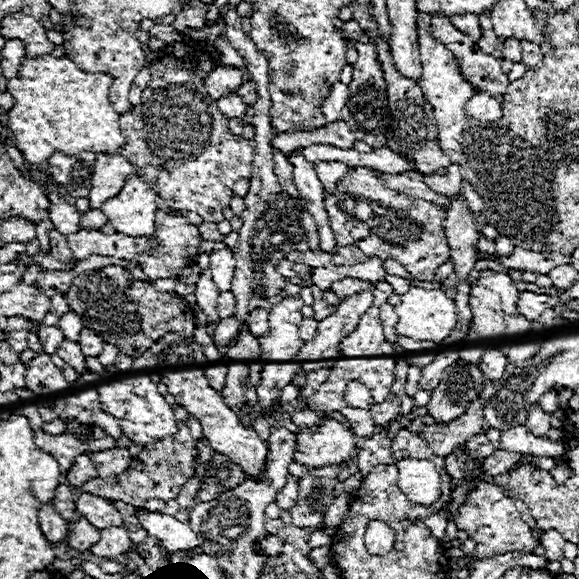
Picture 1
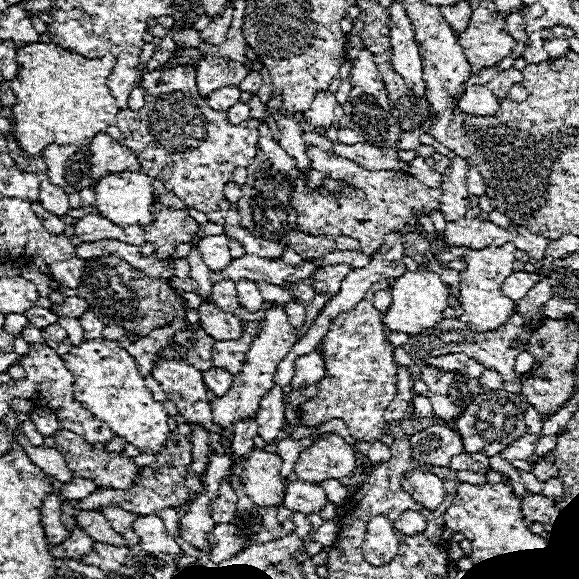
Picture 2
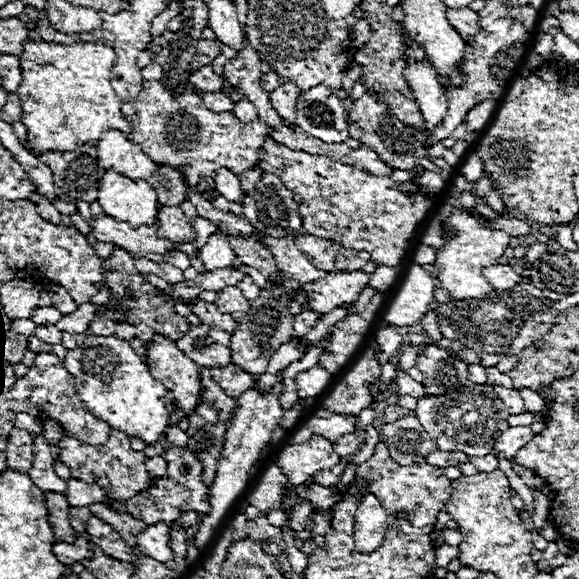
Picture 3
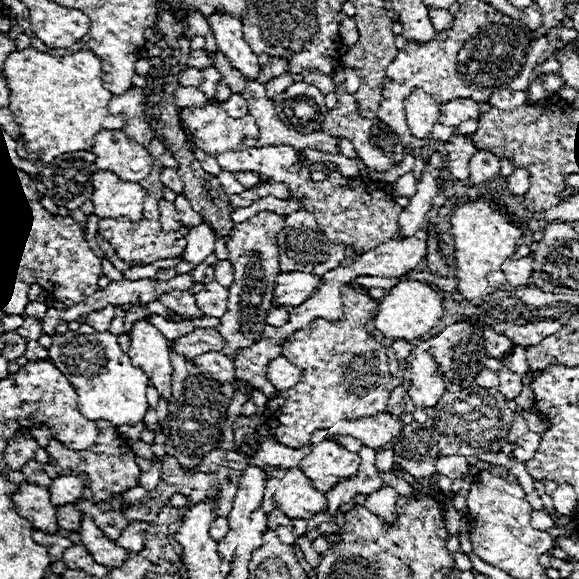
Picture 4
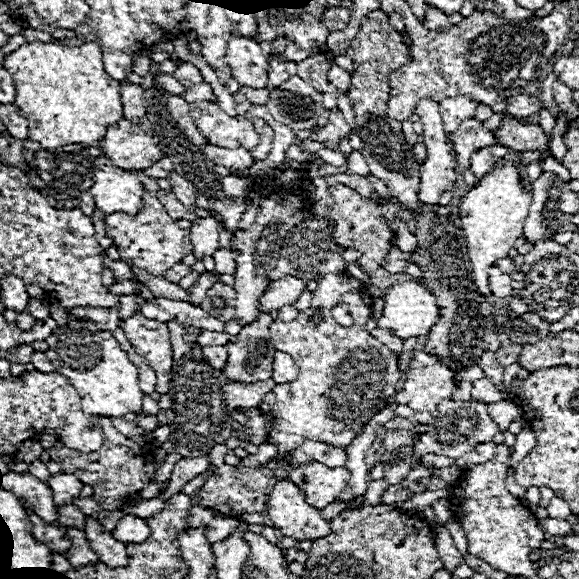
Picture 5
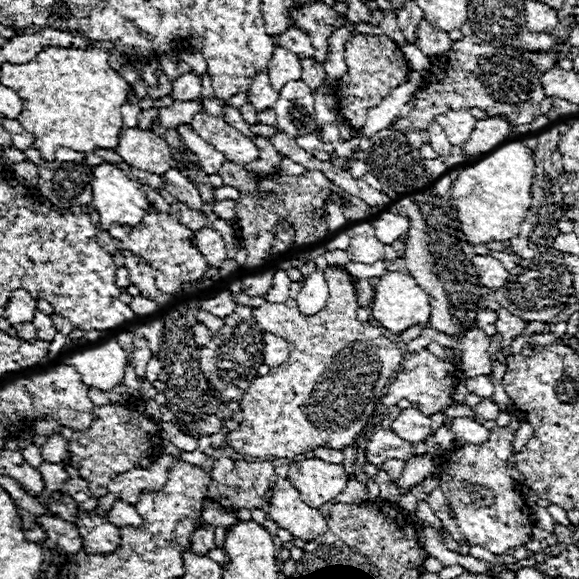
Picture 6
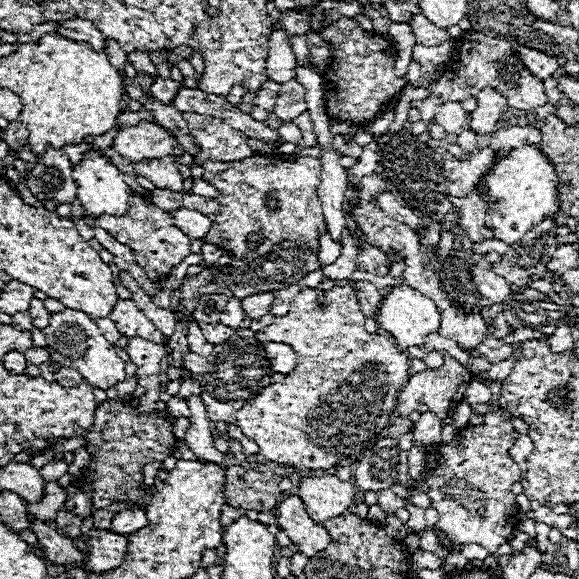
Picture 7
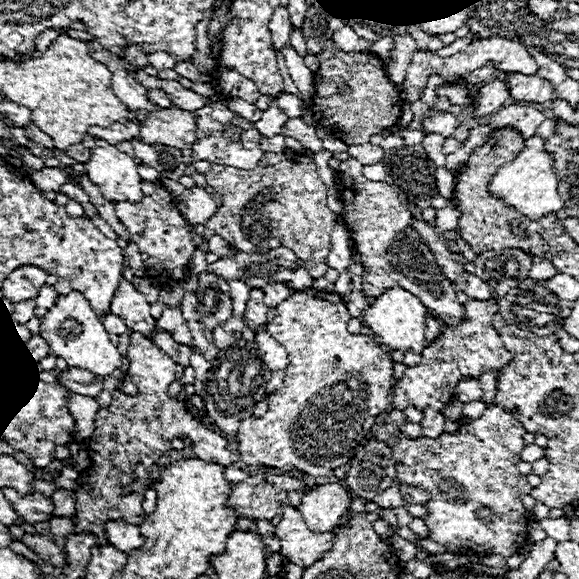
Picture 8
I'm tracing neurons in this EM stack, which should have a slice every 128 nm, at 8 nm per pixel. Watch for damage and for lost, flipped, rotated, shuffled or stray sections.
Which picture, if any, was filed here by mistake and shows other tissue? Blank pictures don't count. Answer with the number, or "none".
none

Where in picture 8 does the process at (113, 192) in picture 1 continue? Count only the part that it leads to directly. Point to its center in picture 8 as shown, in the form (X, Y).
(173, 127)

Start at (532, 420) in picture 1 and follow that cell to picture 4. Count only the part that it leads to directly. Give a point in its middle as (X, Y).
(511, 385)

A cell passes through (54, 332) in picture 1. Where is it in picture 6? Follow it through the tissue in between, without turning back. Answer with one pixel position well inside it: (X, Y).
(45, 329)

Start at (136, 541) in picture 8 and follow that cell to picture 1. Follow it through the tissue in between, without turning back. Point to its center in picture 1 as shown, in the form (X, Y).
(176, 535)

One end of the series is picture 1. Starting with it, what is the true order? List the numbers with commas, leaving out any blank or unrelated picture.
1, 2, 3, 4, 5, 6, 7, 8

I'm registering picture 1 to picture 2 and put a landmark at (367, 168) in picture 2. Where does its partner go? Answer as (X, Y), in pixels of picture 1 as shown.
(370, 183)

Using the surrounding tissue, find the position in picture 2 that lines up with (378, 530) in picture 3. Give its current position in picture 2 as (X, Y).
(387, 536)

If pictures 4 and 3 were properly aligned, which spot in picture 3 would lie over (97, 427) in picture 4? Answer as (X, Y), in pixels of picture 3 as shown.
(110, 432)

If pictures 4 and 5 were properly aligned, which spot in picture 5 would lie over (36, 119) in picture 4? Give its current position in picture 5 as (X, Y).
(39, 109)

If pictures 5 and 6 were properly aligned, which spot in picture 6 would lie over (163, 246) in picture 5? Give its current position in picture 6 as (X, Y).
(171, 263)

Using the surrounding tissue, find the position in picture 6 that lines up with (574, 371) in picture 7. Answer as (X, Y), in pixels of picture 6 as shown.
(571, 360)

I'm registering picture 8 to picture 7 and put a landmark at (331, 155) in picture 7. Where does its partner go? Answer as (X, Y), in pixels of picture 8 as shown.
(332, 158)

